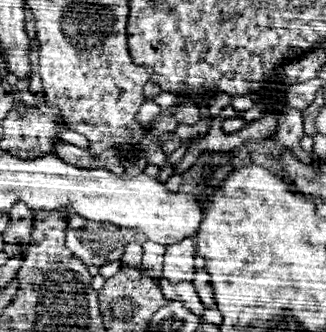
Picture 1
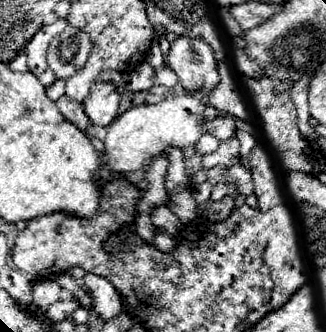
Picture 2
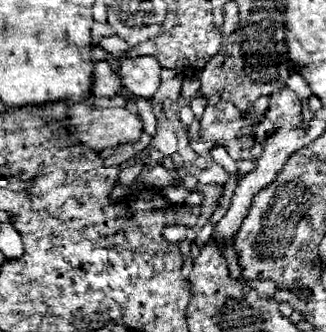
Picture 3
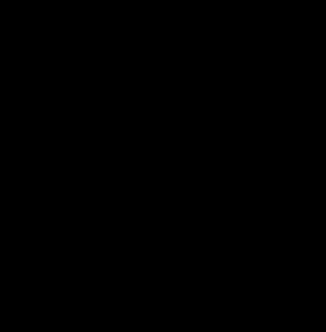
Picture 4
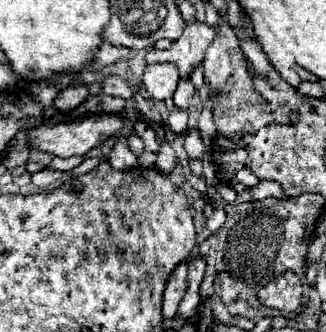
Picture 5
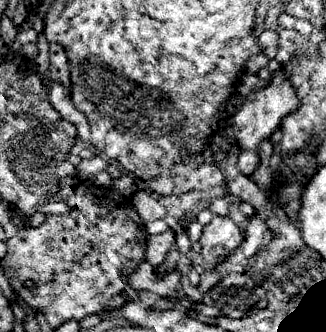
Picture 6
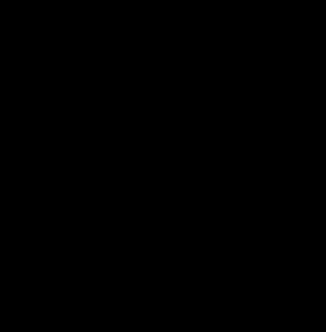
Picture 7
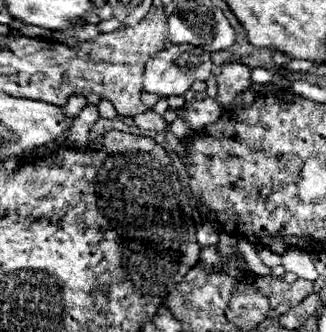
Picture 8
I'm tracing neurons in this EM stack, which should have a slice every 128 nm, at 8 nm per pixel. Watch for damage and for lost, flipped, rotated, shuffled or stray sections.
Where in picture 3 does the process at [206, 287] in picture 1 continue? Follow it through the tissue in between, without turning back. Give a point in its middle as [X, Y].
[105, 84]

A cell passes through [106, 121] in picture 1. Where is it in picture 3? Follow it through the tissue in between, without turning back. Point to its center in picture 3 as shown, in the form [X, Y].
[235, 314]

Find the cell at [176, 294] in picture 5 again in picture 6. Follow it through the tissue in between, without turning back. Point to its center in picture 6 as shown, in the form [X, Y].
[56, 57]

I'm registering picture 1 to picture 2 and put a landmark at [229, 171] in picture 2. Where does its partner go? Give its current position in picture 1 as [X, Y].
[139, 130]

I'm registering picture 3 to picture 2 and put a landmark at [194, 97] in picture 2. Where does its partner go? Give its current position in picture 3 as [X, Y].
[199, 135]

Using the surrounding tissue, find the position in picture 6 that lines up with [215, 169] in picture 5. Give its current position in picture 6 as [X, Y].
[118, 206]

